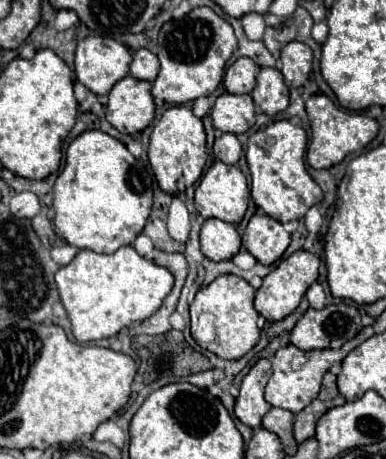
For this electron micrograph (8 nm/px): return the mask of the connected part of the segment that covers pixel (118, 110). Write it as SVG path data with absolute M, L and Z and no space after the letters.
M126 75L112 91L106 105L108 123L120 133L140 133L154 119L154 101L150 95L150 83Z

